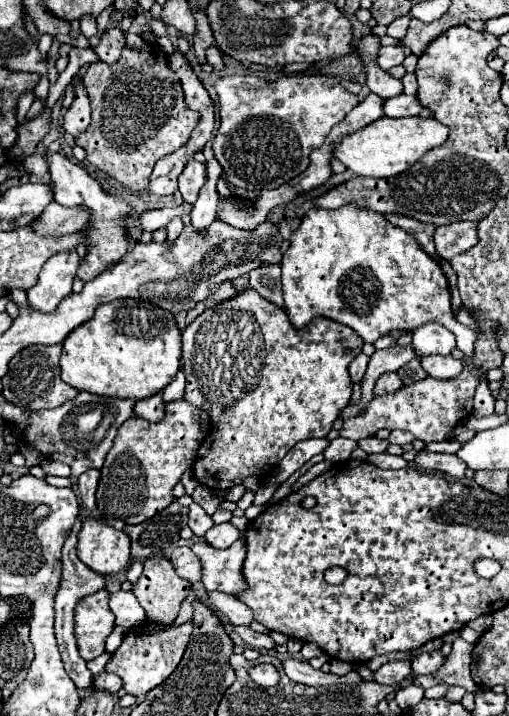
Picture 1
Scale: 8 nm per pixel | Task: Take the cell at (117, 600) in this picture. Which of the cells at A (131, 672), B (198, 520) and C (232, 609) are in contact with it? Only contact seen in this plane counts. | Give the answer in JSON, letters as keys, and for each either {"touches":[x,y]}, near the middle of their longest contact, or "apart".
{"A":{"touches":[138,625]},"B":"apart","C":"apart"}

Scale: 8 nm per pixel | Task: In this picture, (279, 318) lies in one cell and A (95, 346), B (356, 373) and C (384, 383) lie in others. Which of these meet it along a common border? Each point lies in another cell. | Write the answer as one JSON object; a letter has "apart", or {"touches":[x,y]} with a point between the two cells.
{"A":{"touches":[181,348]},"B":{"touches":[348,367]},"C":"apart"}

